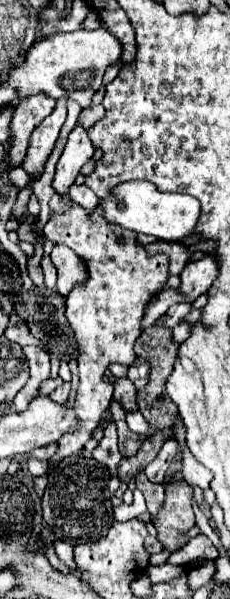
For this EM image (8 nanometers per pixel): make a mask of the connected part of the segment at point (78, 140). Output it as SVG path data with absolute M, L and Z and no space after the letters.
M75 127L71 133L69 133L69 139L67 139L67 145L65 145L65 151L57 163L57 171L55 171L55 177L53 177L53 189L57 195L65 195L69 193L69 187L73 185L79 169L83 167L83 163L89 161L89 157L95 153L93 145L91 145L91 139L87 137L87 131L83 127Z

